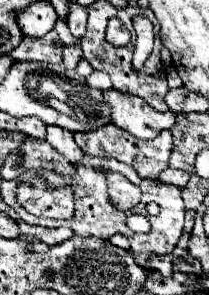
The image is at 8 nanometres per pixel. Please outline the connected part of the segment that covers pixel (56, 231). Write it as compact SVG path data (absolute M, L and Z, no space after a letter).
M25 224L25 226L21 226L21 234L35 236L41 242L45 242L45 244L51 246L51 244L59 244L59 242L71 238L73 230L69 230L69 228L33 228L33 226Z

